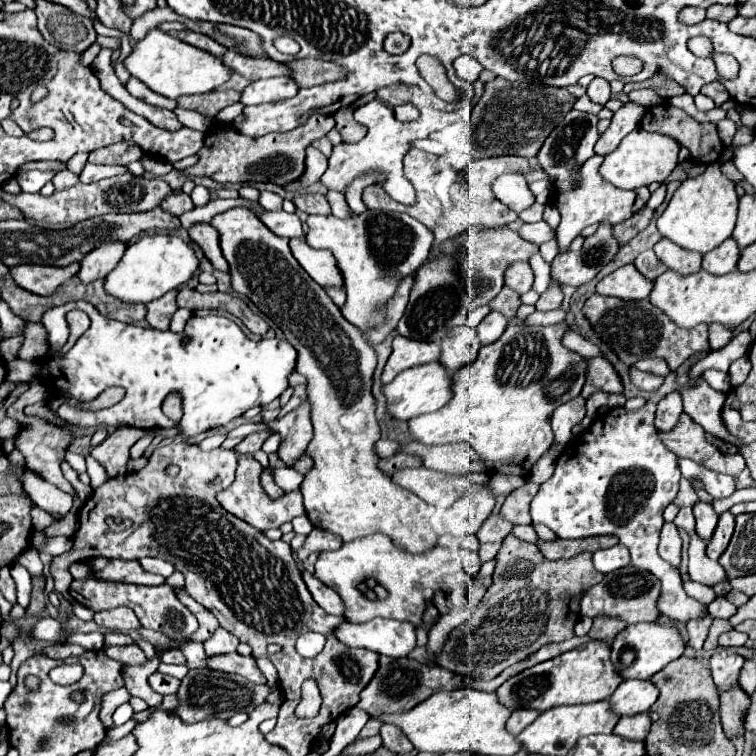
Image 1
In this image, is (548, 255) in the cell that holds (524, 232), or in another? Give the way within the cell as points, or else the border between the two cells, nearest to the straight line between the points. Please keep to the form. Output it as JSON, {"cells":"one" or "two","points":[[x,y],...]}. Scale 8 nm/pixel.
{"cells":"two","points":[[538,246],[541,246],[541,243],[547,242],[548,240],[551,240],[555,237]]}

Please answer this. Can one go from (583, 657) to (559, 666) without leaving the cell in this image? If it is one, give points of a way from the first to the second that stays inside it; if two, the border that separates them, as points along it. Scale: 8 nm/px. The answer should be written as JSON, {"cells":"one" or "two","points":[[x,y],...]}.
{"cells":"one","points":[[571,663]]}

